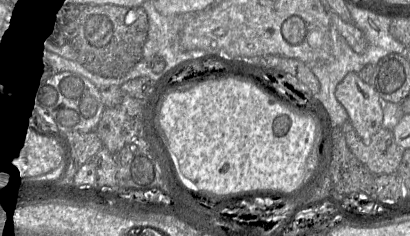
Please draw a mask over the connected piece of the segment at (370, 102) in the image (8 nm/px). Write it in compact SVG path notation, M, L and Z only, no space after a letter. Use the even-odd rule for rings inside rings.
M350 72L335 92L348 113L349 121L365 144L384 126L384 103L374 87L365 83L358 73Z

